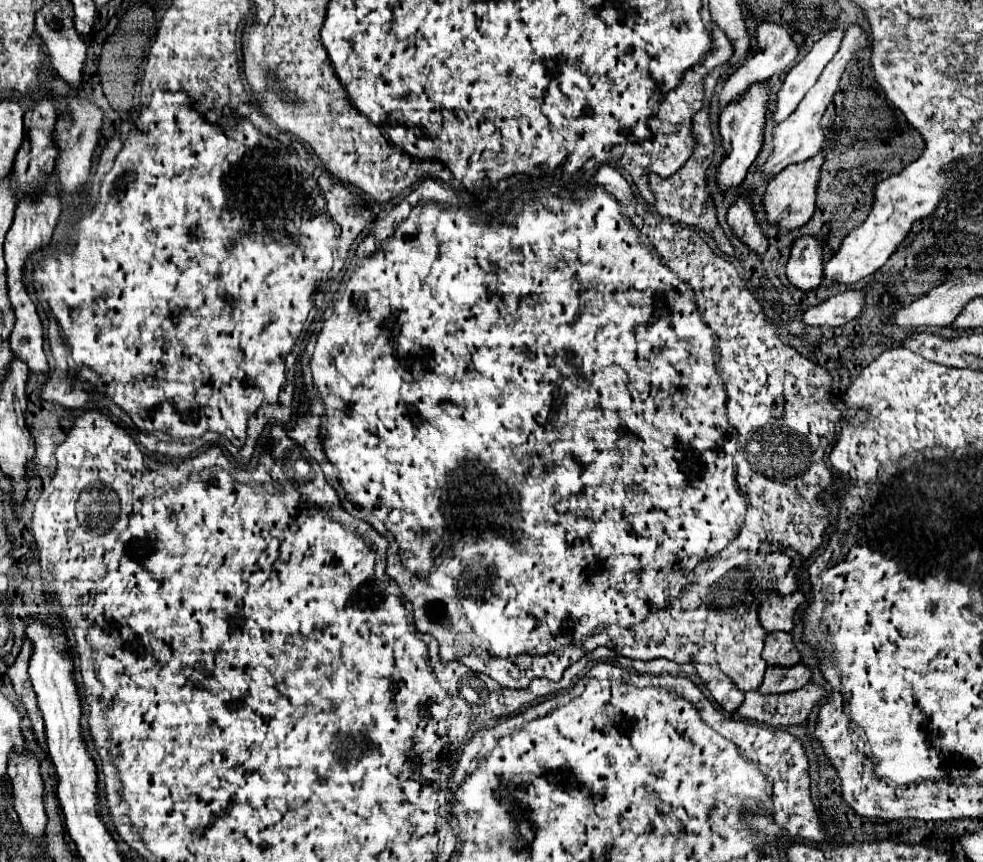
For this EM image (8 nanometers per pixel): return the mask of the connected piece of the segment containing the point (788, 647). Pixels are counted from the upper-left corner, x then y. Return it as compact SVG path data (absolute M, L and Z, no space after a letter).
M776 631L766 635L762 659L770 667L792 667L800 661L800 653L796 651L796 645L790 633Z

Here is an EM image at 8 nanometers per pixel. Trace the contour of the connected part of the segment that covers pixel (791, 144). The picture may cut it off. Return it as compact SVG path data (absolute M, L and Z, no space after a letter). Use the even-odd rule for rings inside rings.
M850 25L844 33L844 39L842 39L842 45L840 45L840 51L834 55L834 59L826 65L826 69L822 71L818 83L806 93L806 97L800 101L798 109L786 119L782 121L780 125L774 127L774 147L770 151L770 157L766 159L766 163L760 167L762 175L764 177L774 177L778 175L786 165L792 165L792 163L800 163L800 161L808 161L812 159L814 155L818 155L822 149L824 149L824 133L820 129L820 119L828 107L828 103L832 101L832 95L836 93L838 89L838 83L840 83L840 77L846 69L846 63L856 55L860 53L864 47L868 45L866 41L866 33L858 27L858 25Z

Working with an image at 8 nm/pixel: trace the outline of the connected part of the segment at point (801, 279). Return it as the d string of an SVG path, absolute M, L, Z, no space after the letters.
M814 237L794 241L792 255L786 265L786 277L800 291L812 291L822 283L822 247Z

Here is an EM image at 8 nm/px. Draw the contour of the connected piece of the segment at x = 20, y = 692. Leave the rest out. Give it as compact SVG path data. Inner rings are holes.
M24 639L24 645L22 645L22 651L20 655L16 657L14 665L10 667L8 675L10 675L10 681L14 685L14 691L18 695L18 699L24 703L26 711L28 711L28 717L32 721L32 731L34 731L34 737L36 737L36 743L46 751L46 735L44 735L44 721L42 721L42 713L36 705L36 695L34 695L34 689L30 685L30 677L28 677L28 661L30 661L30 655L32 655L32 641L30 639Z

